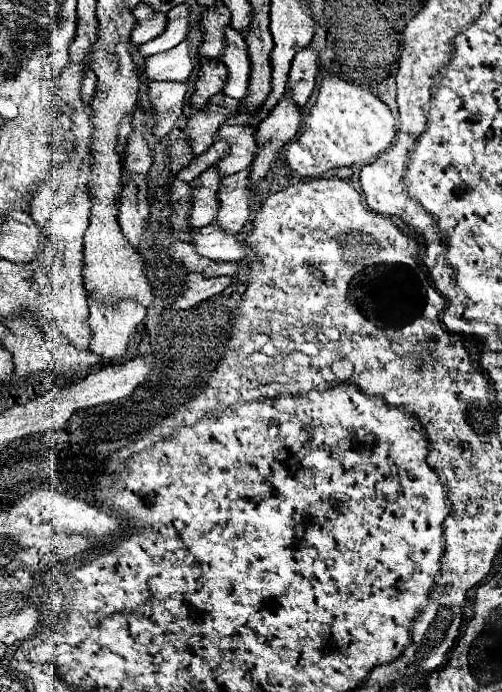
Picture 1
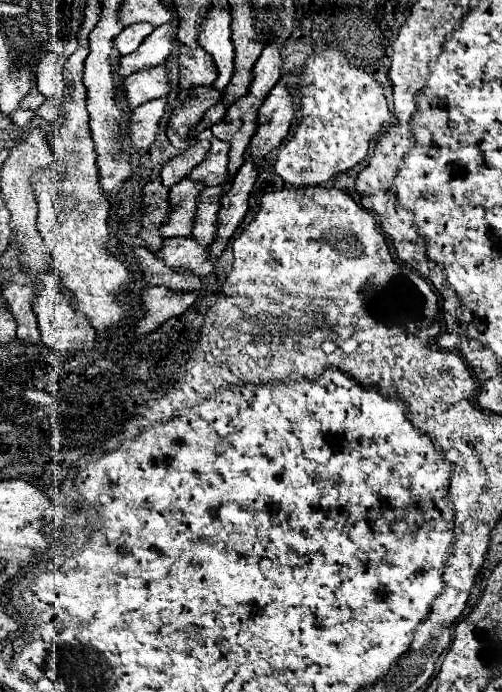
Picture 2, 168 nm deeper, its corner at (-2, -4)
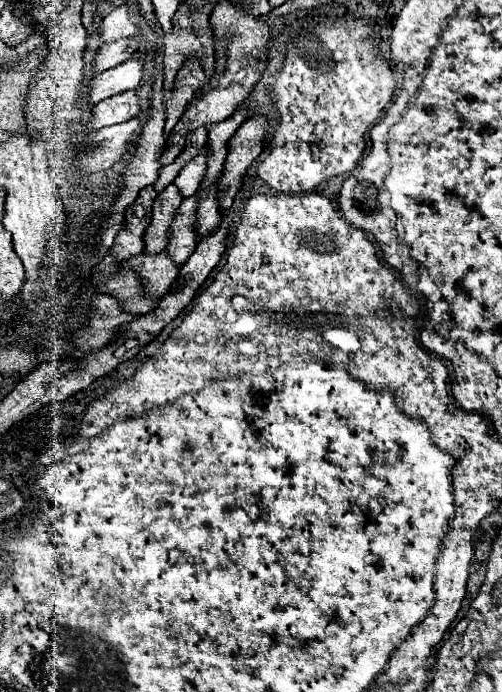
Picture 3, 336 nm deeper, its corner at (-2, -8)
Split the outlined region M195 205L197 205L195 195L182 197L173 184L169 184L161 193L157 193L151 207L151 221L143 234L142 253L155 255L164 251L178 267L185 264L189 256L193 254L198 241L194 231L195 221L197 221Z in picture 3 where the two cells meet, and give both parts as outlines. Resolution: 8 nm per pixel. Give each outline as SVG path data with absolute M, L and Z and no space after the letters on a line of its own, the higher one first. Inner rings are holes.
M169 184L161 193L157 193L151 207L151 221L143 234L143 254L155 255L166 247L170 226L182 199L182 194L173 184Z
M195 195L183 197L171 223L166 247L163 248L164 253L178 267L185 264L197 246L198 239L194 231L195 221L197 221L195 205L197 205Z

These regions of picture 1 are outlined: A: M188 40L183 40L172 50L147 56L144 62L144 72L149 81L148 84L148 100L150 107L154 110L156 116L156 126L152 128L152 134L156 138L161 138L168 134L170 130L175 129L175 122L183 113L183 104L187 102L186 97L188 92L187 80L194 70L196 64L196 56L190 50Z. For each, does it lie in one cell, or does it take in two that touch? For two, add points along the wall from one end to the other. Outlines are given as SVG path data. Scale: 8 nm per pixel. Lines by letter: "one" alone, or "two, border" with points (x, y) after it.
A: two, border (149, 81), (168, 81), (186, 82)

